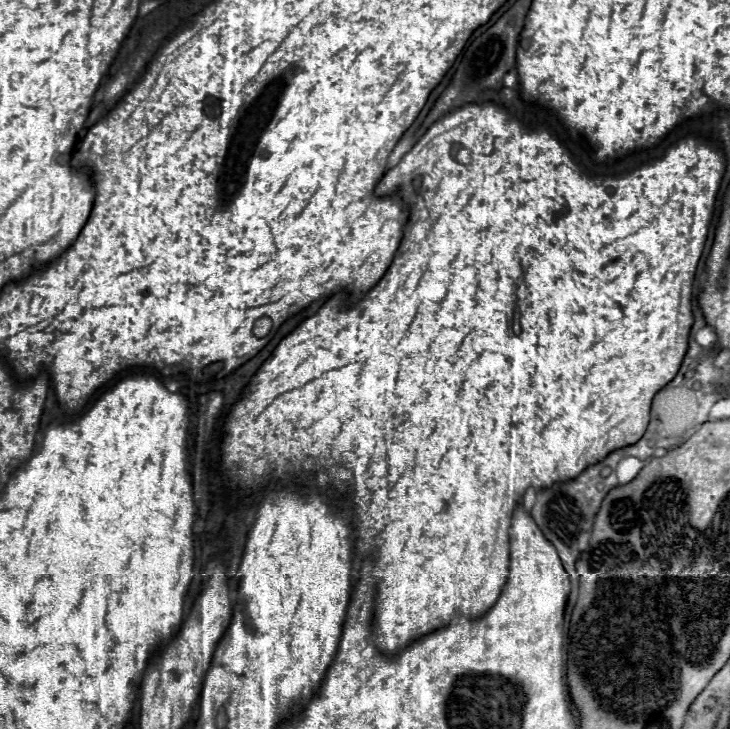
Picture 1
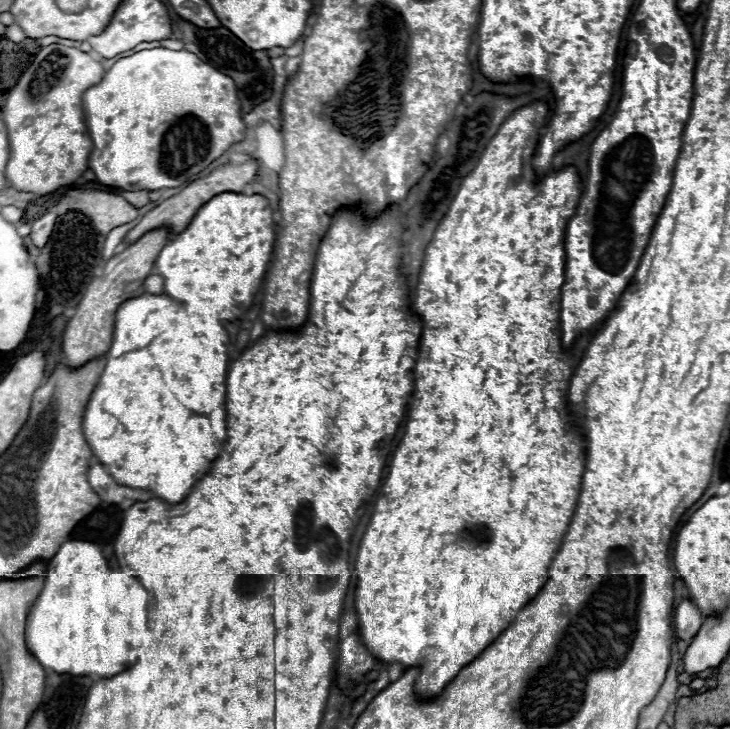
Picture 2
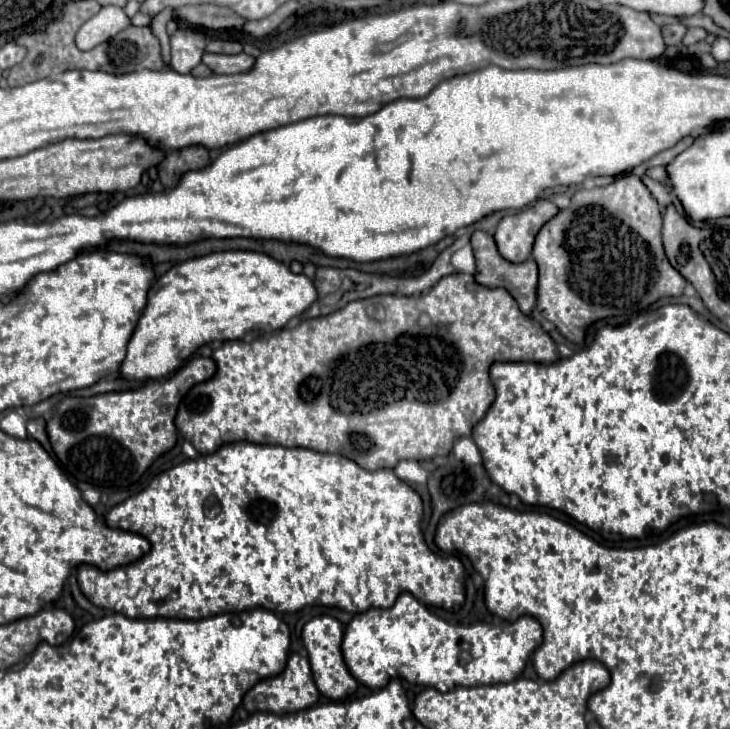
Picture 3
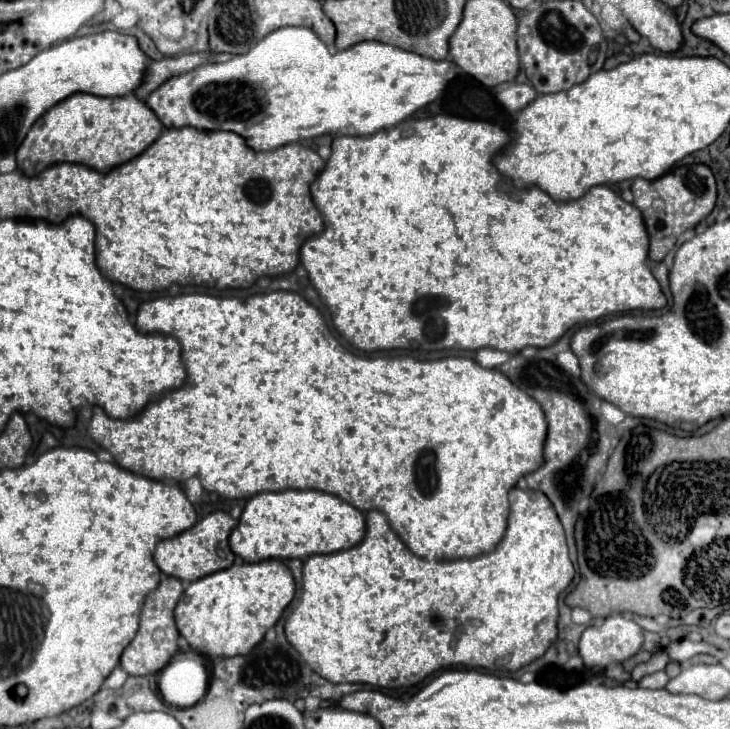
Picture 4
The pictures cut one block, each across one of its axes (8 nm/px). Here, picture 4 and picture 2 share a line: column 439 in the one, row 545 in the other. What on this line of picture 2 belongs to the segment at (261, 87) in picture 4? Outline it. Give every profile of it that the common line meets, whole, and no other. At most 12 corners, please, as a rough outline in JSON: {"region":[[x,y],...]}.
{"region":[[98,544],[46,566],[26,646],[48,672],[116,676],[148,632],[142,584]]}

